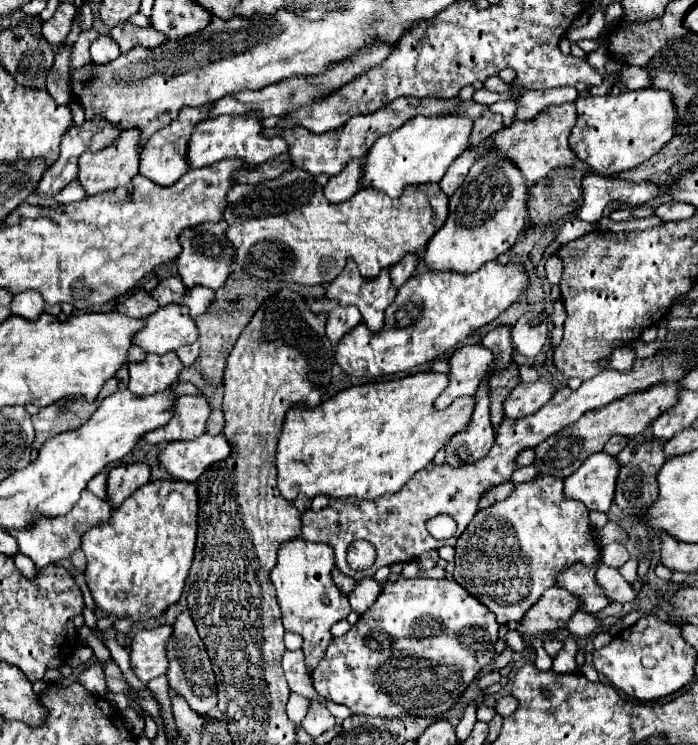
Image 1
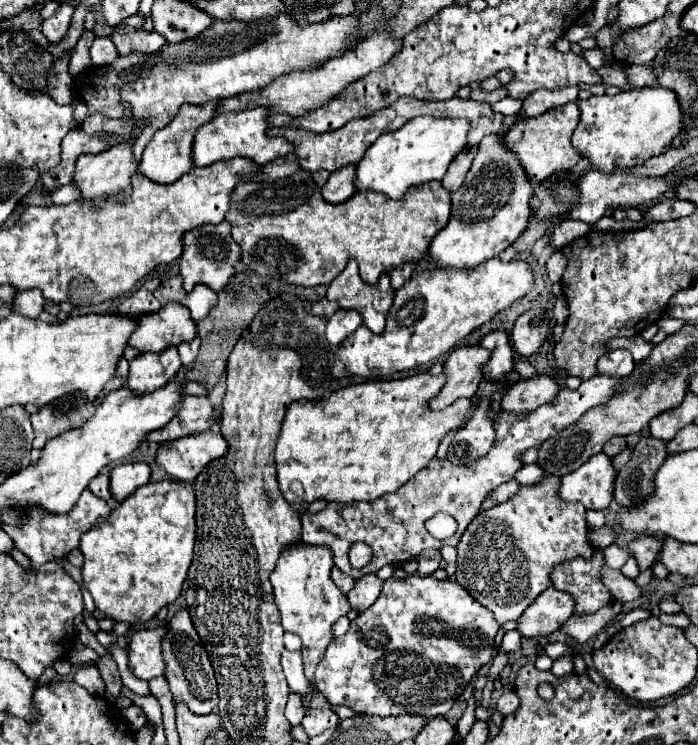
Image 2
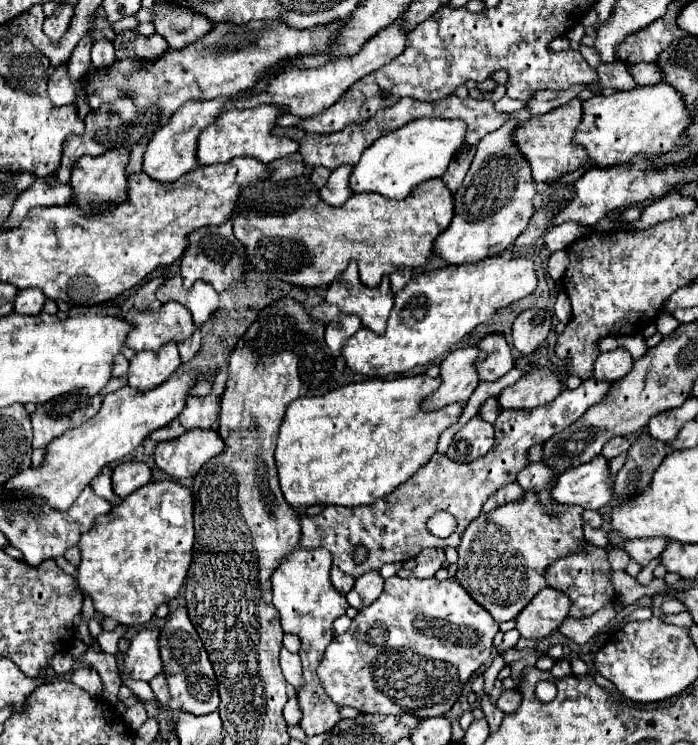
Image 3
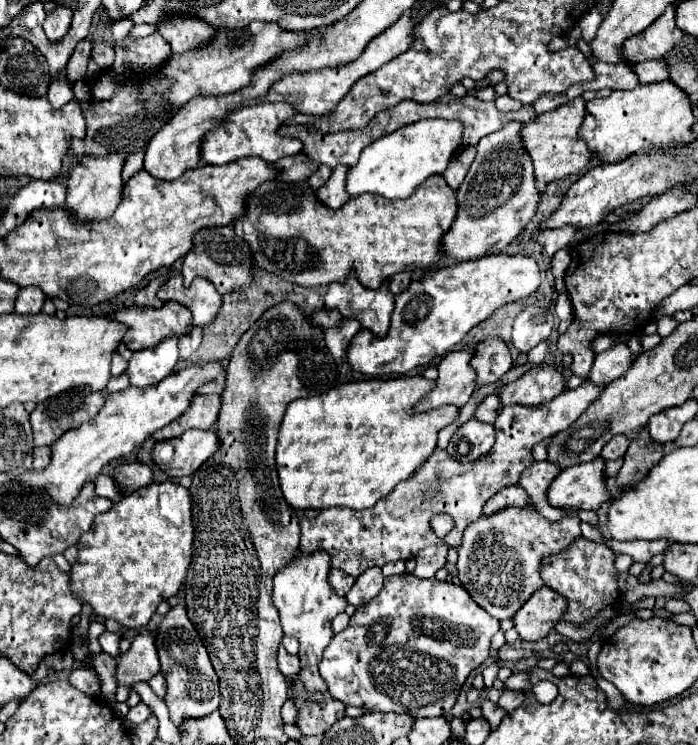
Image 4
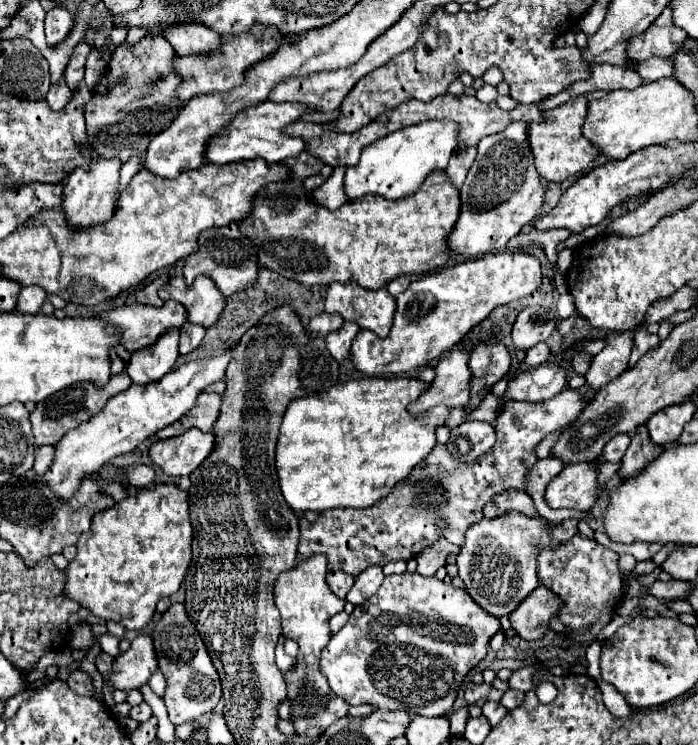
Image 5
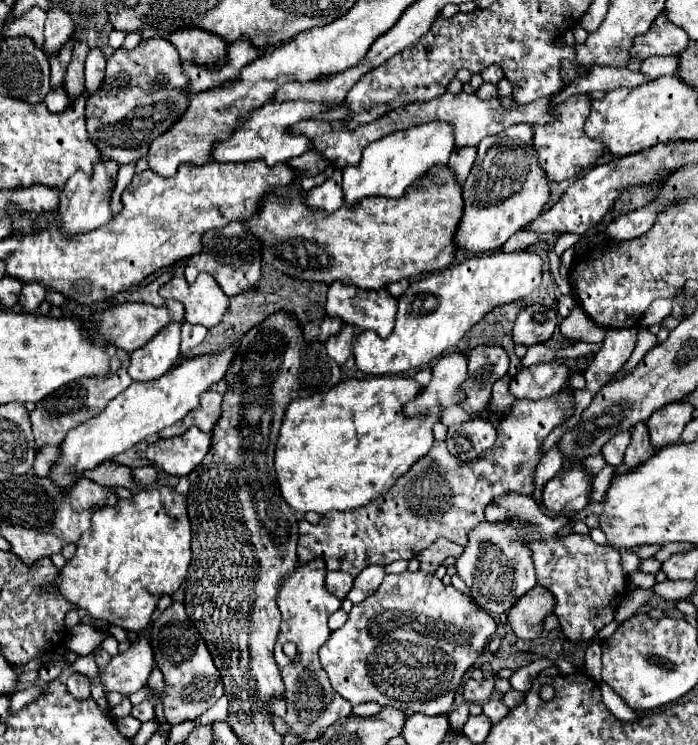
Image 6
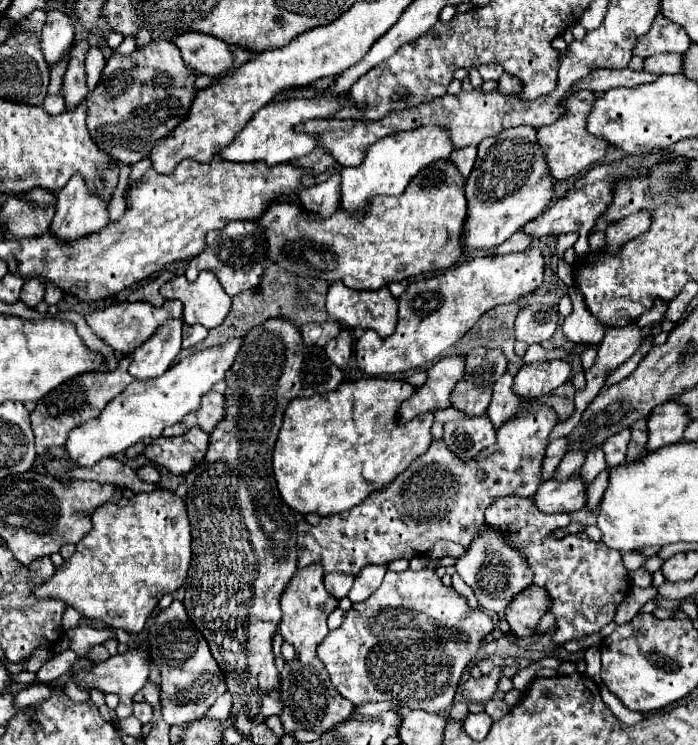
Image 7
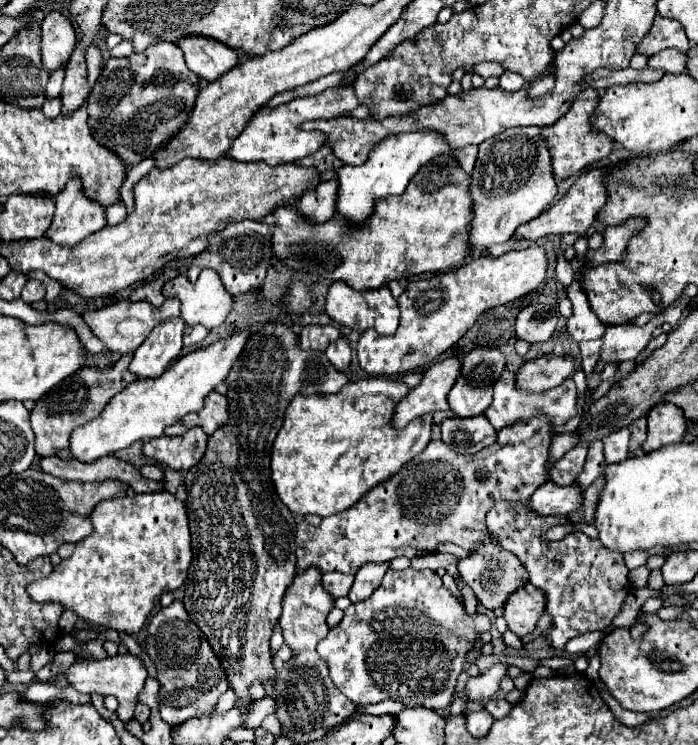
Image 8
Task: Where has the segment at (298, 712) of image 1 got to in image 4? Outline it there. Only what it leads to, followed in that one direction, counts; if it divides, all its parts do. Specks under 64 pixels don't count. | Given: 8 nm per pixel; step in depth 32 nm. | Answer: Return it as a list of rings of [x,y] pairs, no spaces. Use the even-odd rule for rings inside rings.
[[[288,698],[286,704],[282,706],[282,718],[286,724],[294,724],[296,718],[298,718],[298,712],[296,712],[296,706],[294,706],[294,700]]]

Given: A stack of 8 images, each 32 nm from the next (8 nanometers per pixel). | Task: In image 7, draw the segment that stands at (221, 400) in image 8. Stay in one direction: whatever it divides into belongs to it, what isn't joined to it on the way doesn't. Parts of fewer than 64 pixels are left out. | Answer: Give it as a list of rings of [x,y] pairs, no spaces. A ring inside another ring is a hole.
[[[210,390],[208,396],[202,396],[202,406],[194,414],[196,426],[200,426],[204,432],[210,434],[224,416],[224,396]]]

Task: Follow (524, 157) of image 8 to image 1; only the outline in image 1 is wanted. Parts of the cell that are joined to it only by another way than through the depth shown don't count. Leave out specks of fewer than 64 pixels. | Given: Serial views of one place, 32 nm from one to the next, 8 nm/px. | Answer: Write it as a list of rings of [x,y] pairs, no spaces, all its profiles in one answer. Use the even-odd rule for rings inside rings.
[[[509,99],[506,101],[498,101],[489,106],[491,112],[499,113],[503,117],[503,123],[508,126],[514,121],[514,114],[517,110],[517,104],[515,99]],[[496,156],[476,160],[464,184],[450,196],[448,218],[428,240],[422,256],[424,264],[434,272],[472,274],[482,264],[496,260],[514,246],[518,234],[526,226],[526,198],[528,186],[508,160],[496,160]]]

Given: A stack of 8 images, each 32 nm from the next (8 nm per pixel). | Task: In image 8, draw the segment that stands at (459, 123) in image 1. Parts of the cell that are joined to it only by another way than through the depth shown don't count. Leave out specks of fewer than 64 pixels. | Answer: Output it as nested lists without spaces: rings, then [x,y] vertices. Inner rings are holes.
[[[416,130],[384,138],[380,144],[372,148],[368,160],[362,166],[342,166],[338,170],[340,190],[336,200],[336,212],[352,220],[354,224],[362,224],[372,214],[372,208],[378,198],[384,198],[388,194],[402,194],[410,178],[420,170],[420,166],[448,152],[450,146],[446,138],[436,130]]]

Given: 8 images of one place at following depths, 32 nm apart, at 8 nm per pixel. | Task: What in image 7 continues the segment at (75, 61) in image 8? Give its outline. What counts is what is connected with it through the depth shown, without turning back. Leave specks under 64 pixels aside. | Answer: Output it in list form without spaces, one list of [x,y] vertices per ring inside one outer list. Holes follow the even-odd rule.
[[[82,40],[82,42],[76,42],[72,52],[70,52],[68,70],[66,70],[64,84],[62,84],[62,94],[66,98],[66,108],[74,108],[90,92],[86,88],[86,70],[84,70],[84,58],[86,58],[88,48],[90,48],[88,42]]]

